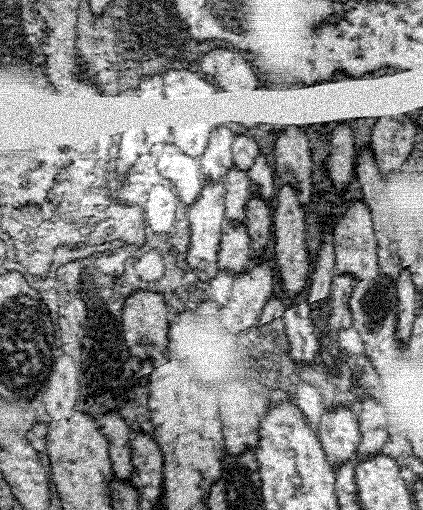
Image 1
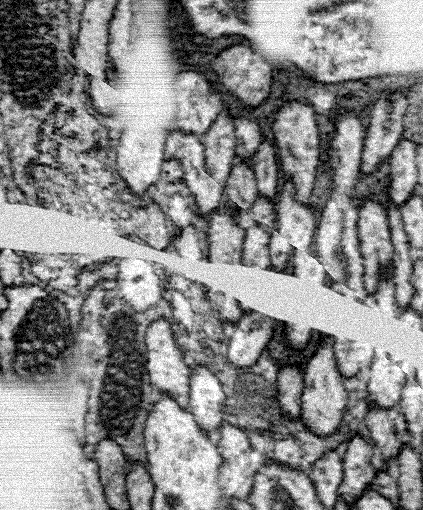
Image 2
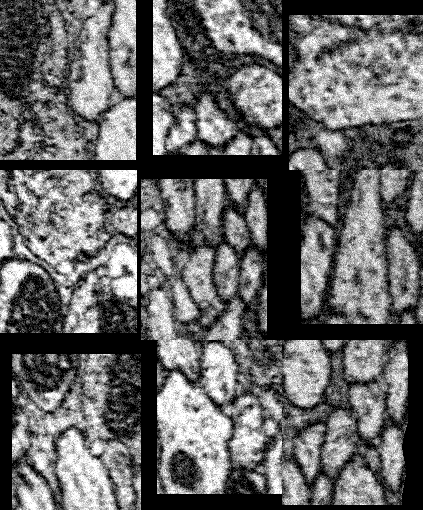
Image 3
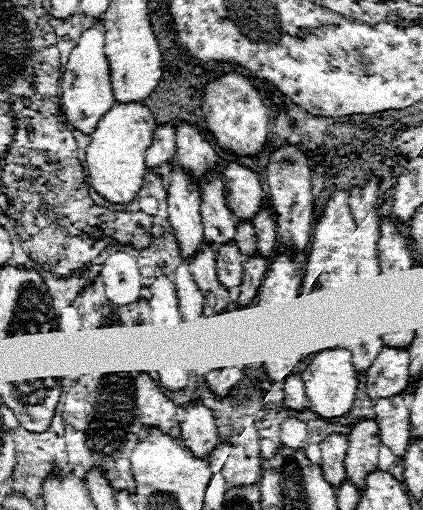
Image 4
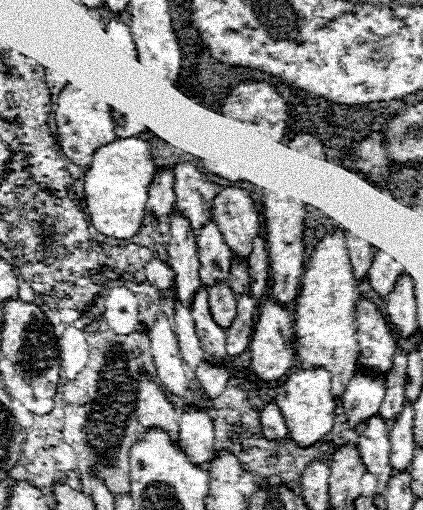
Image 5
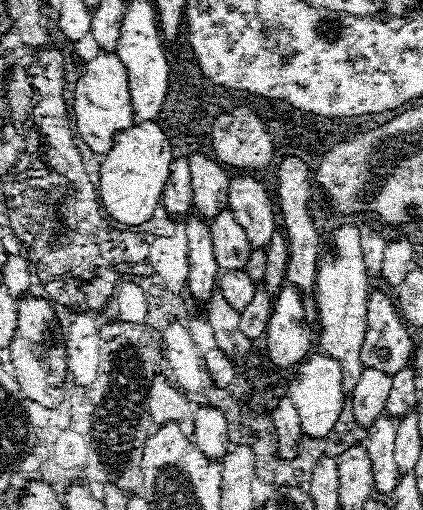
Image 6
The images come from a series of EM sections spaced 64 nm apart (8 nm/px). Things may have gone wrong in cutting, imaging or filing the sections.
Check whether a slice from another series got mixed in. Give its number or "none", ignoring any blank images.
none

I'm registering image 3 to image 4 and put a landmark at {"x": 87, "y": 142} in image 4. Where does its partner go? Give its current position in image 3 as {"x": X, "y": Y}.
{"x": 93, "y": 141}

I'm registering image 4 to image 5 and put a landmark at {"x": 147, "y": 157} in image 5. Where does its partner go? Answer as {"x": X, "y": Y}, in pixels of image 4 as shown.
{"x": 150, "y": 126}

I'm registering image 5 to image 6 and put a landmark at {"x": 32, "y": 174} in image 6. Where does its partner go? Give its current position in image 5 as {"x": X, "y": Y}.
{"x": 20, "y": 192}

